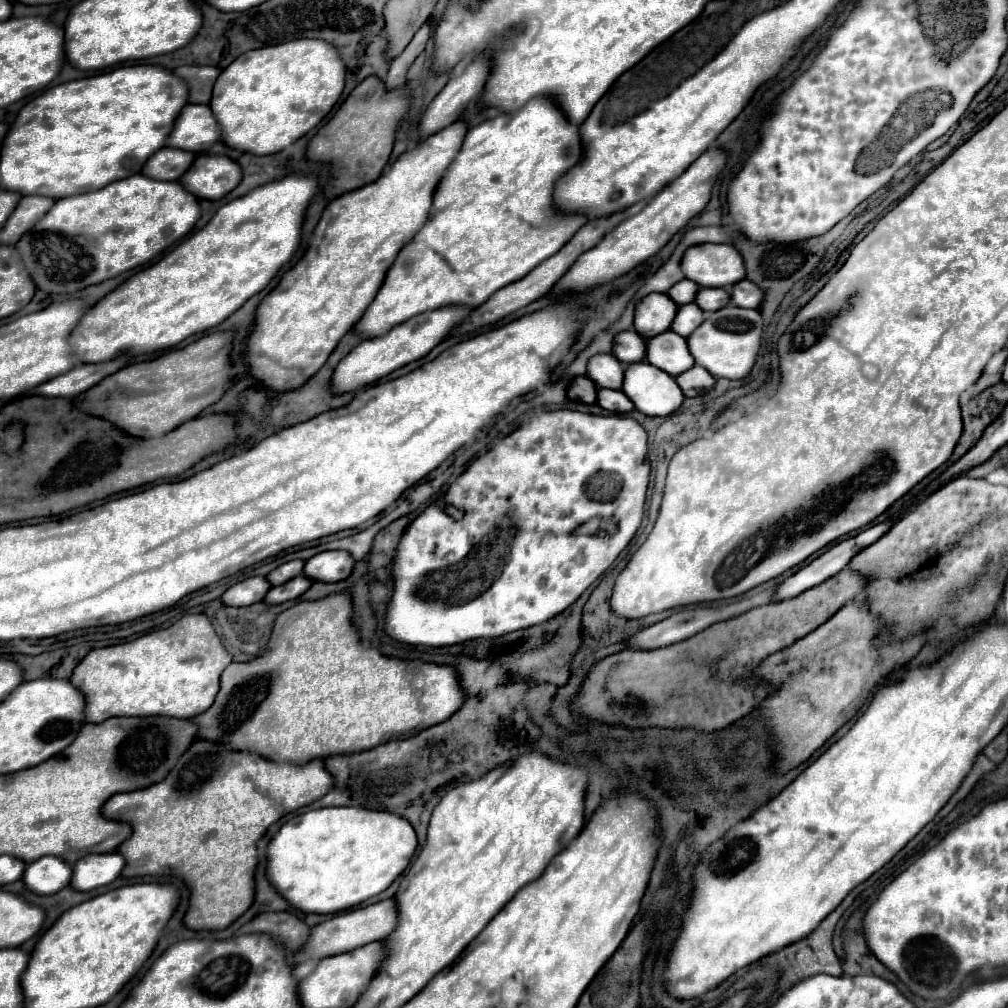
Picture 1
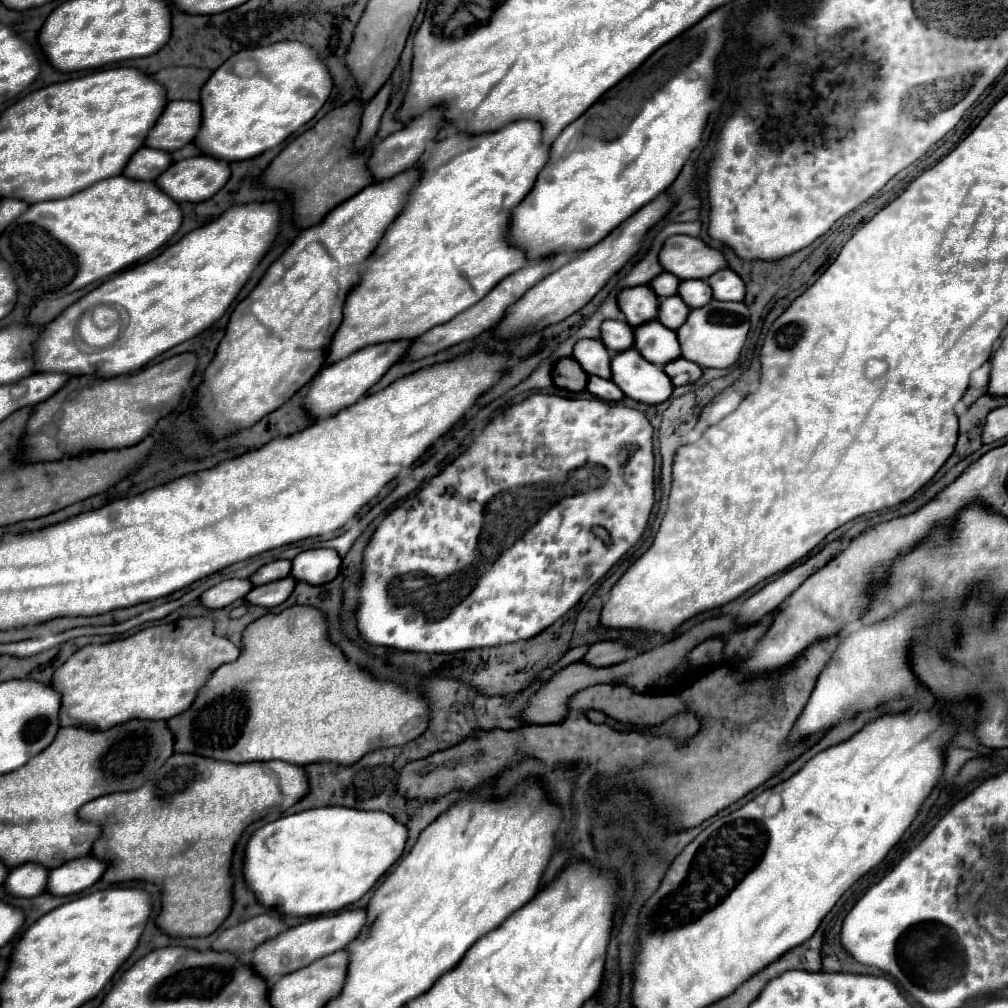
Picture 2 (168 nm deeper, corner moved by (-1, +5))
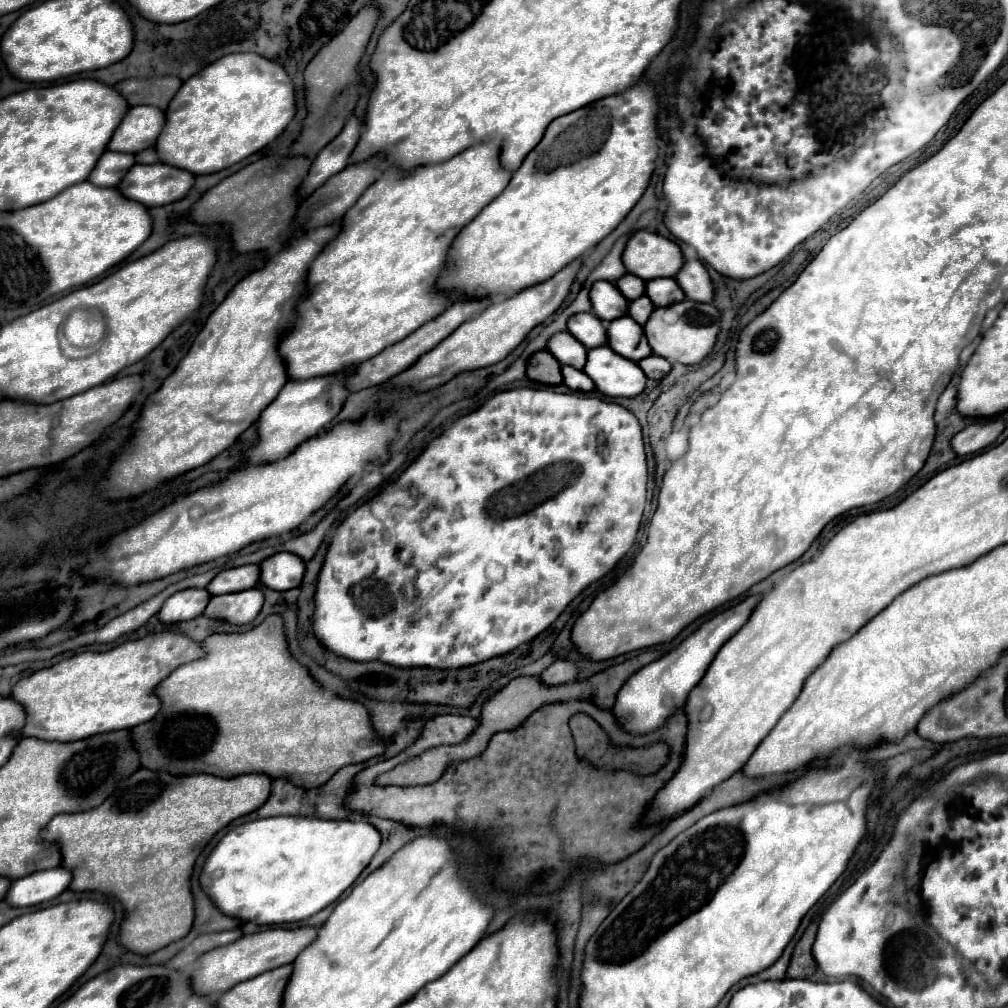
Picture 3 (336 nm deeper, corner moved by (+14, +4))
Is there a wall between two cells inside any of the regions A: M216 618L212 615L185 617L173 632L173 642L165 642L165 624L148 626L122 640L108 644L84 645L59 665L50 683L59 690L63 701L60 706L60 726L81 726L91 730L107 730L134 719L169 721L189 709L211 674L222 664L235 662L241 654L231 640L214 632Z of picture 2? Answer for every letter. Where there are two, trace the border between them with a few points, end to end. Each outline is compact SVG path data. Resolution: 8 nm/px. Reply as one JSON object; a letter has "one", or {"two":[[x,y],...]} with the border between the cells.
{"A":"one"}

